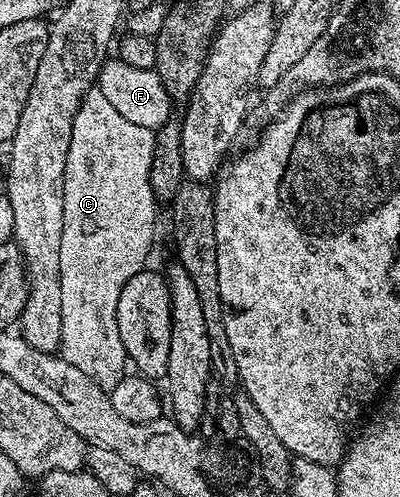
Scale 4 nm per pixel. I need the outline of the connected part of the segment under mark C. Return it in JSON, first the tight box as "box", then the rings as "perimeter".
{"box":[61,88,157,391],"perimeter":[[[92,88],[79,105],[77,119],[73,119],[73,135],[69,139],[69,153],[65,159],[65,187],[63,188],[65,219],[61,227],[61,339],[63,340],[61,355],[66,361],[73,363],[73,367],[85,371],[85,375],[89,375],[89,379],[93,379],[98,388],[108,391],[125,375],[123,365],[128,364],[127,352],[121,343],[121,335],[117,331],[117,299],[121,299],[121,291],[125,287],[125,283],[129,283],[129,279],[133,279],[133,275],[137,275],[143,270],[145,257],[151,246],[157,241],[154,231],[157,198],[151,190],[151,180],[149,179],[154,154],[155,133],[145,127],[137,127],[137,123],[129,123],[129,119],[125,119],[125,115],[118,113],[117,107],[113,107],[113,103],[109,103],[109,99],[105,99],[105,95],[99,88]]]}

